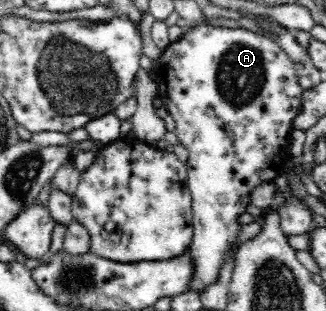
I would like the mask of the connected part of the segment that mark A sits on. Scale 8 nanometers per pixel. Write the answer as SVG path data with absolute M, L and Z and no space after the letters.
M197 24L189 26L177 41L163 50L153 78L158 87L157 96L175 120L175 135L189 153L186 186L193 198L194 227L188 250L194 269L189 290L201 295L207 285L217 281L219 269L227 261L227 251L239 239L242 225L239 215L243 215L247 205L251 204L251 191L285 174L285 163L291 157L289 145L293 121L301 111L304 91L292 59L267 35L249 29Z

